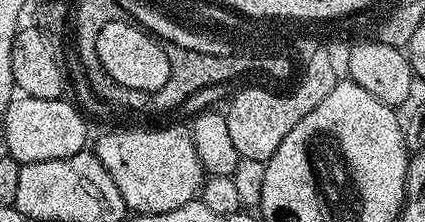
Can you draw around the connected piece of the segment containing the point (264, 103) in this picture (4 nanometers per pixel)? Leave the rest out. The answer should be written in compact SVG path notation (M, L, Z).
M319 53L310 62L304 84L300 89L291 90L290 95L277 95L262 87L246 87L236 92L230 108L224 111L236 153L243 159L265 163L273 157L276 149L280 149L280 141L284 141L284 137L288 137L288 133L292 133L292 129L296 129L296 125L304 121L304 117L308 117L308 113L312 113L312 109L316 109L316 105L320 105L328 93L332 93L331 83L334 83L334 72L331 71L330 62L327 62L327 55Z

